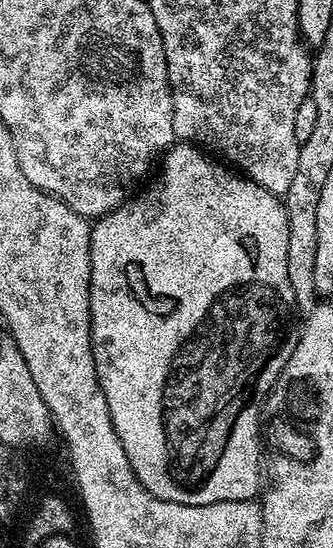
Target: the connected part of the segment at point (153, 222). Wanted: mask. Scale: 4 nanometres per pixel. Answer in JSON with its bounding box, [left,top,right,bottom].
[90,141,298,506]

